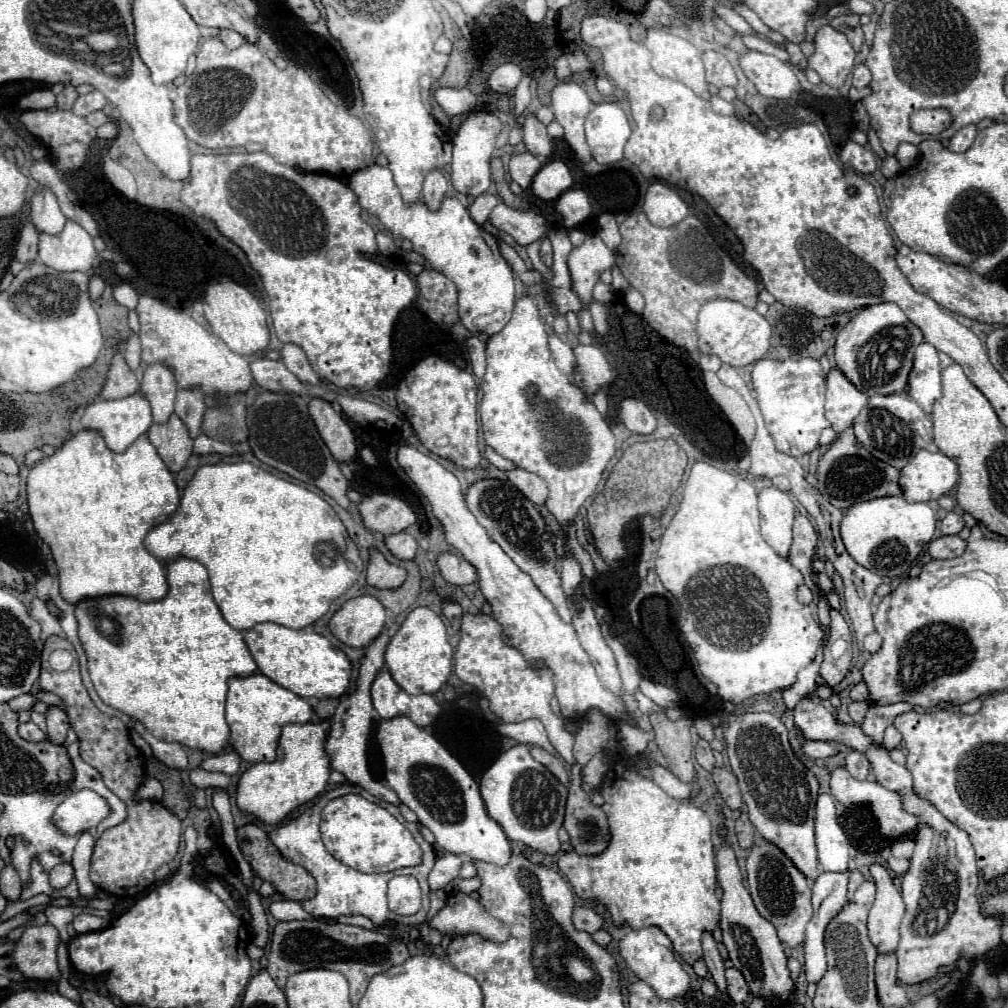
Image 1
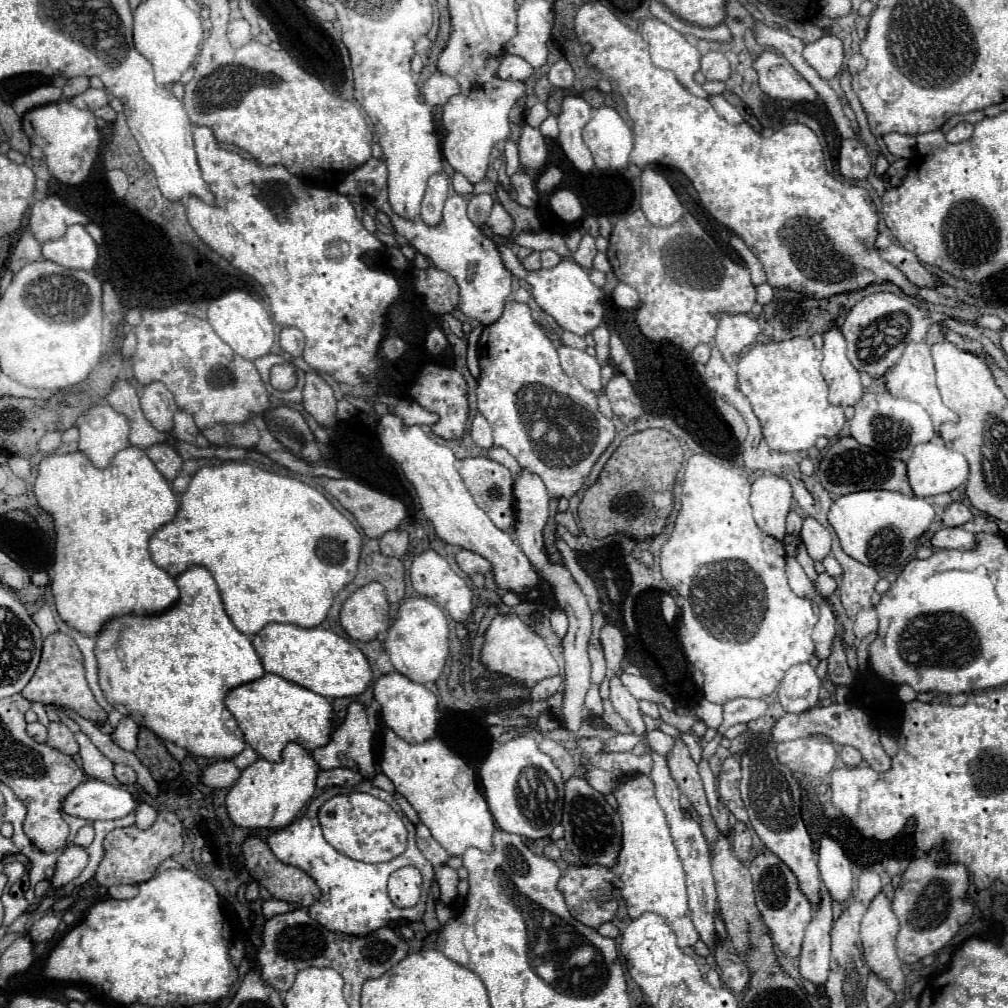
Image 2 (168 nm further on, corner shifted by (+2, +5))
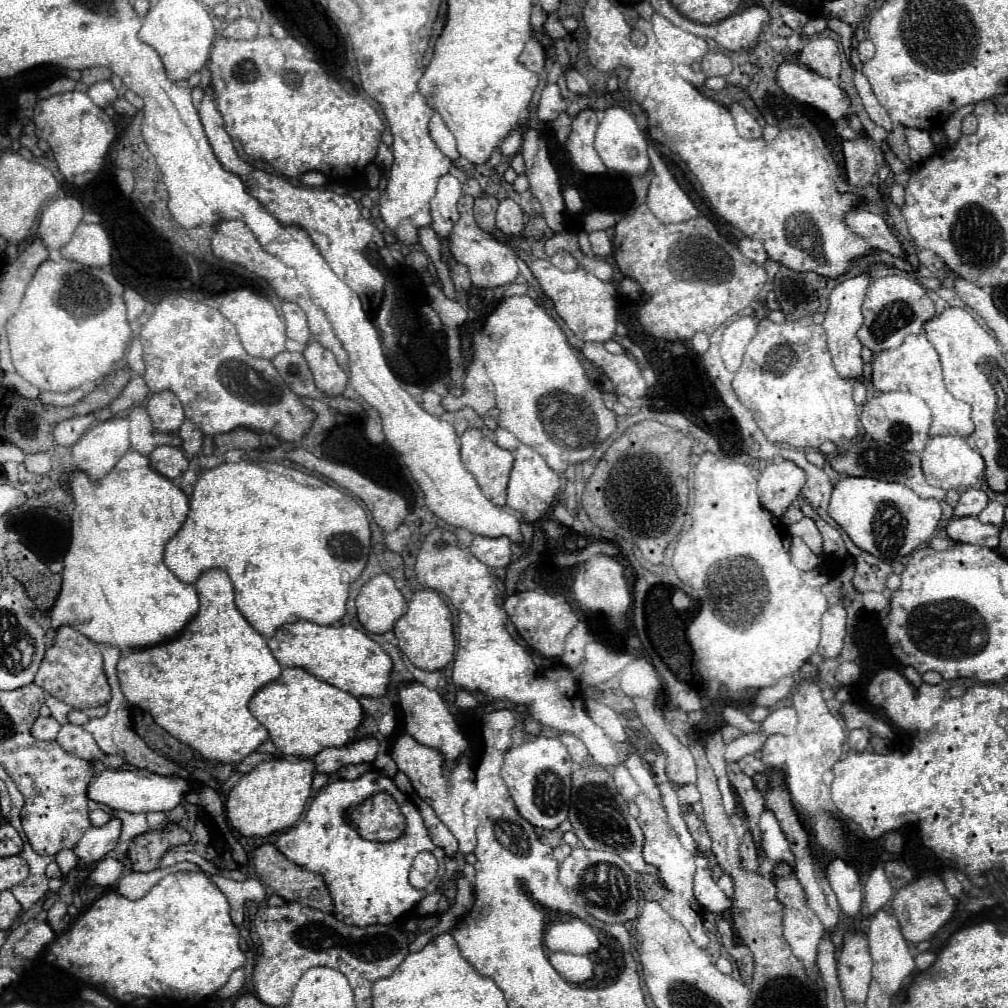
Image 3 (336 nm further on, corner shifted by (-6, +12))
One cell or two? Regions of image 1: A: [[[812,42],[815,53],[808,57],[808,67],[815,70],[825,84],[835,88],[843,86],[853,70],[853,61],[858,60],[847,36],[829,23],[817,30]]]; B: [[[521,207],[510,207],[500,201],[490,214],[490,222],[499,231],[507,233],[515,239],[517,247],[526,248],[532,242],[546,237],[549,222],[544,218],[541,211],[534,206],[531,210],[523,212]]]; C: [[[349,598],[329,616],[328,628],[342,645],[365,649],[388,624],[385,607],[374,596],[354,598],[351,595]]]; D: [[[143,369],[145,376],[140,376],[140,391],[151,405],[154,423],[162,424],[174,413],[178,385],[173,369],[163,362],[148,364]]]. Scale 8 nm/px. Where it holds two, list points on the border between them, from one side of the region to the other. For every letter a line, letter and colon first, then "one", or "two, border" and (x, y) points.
A: one
B: one
C: one
D: one

